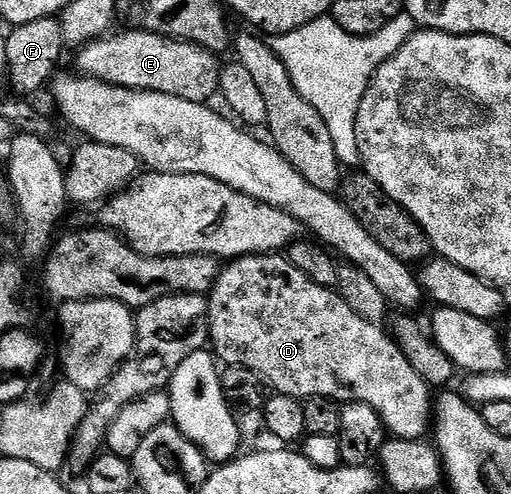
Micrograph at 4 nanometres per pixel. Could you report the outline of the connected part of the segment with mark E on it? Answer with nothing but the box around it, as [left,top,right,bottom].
[77,28,220,103]

